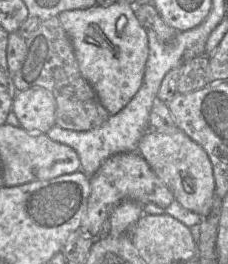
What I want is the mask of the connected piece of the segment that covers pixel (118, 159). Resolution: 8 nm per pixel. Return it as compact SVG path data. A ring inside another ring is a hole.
M138 152L117 153L108 157L90 176L90 195L87 208L80 224L80 232L95 238L112 210L122 201L132 200L146 205L169 206L174 200L171 190L158 178L147 161Z

